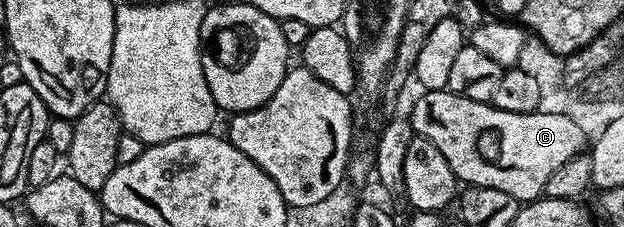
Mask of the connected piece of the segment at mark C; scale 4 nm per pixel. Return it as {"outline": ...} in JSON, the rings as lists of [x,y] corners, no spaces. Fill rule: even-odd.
{"outline":[[[430,89],[419,95],[410,112],[413,130],[442,151],[457,182],[465,186],[494,187],[521,203],[533,201],[543,194],[546,179],[562,163],[585,152],[584,133],[567,115],[498,110],[491,103],[466,99],[447,89]]]}

